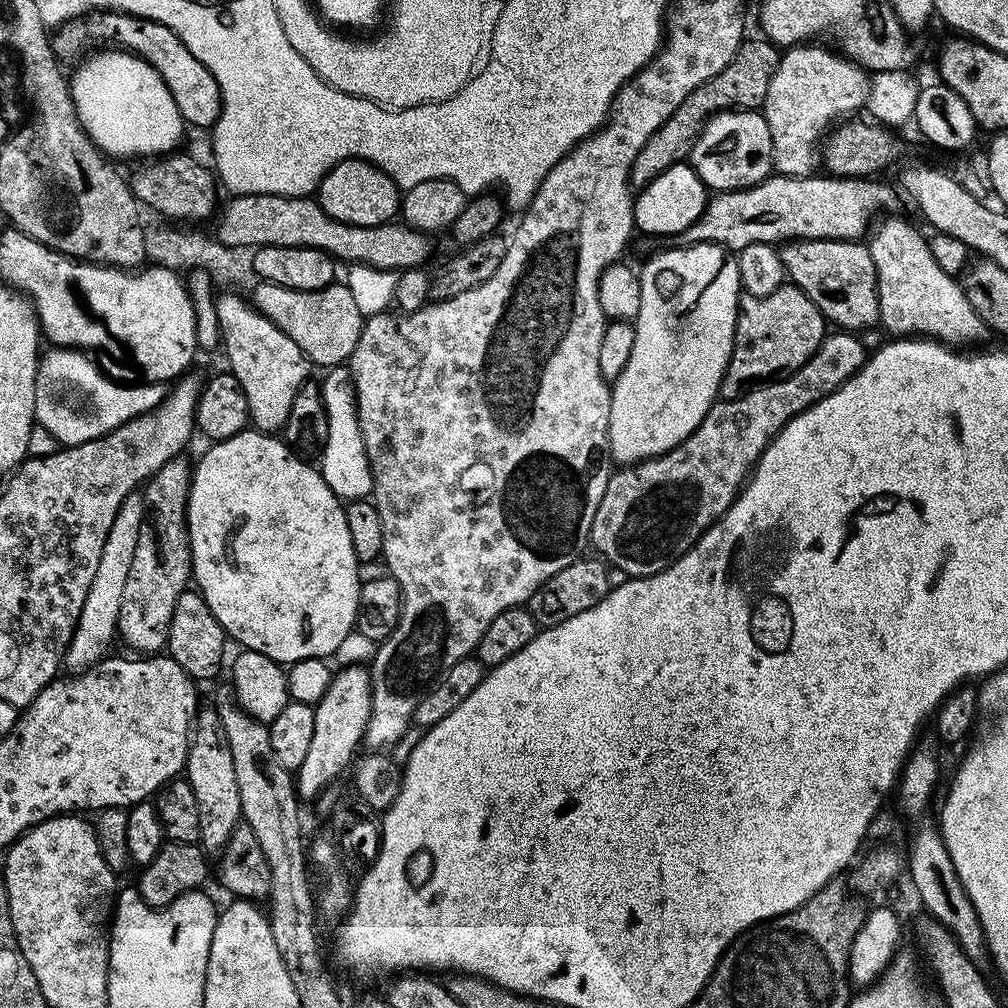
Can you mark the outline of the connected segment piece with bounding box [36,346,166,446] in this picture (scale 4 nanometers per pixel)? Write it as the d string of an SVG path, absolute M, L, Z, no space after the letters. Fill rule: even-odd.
M59 346L51 349L53 352L45 351L38 361L38 387L36 390L36 424L44 427L60 446L78 446L82 442L90 442L94 438L104 436L113 432L118 426L130 422L136 416L146 414L152 408L164 401L166 388L160 382L139 382L133 388L127 388L124 384L115 384L107 380L90 361L87 360L83 351L74 348L62 348ZM63 392L77 392L84 396L88 408L75 408L66 397L60 396Z

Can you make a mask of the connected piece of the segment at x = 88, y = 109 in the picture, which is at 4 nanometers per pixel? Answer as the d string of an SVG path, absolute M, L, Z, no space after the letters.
M96 50L89 56L92 57L70 76L70 91L80 125L97 148L112 158L159 158L171 153L175 149L172 147L183 138L186 125L178 114L178 106L174 106L174 98L170 98L170 90L166 90L166 82L162 82L158 70L154 70L154 66L150 66L143 55L123 50Z

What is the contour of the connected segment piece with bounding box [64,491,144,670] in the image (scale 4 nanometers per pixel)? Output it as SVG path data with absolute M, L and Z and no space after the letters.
M139 491L131 492L122 506L118 506L118 514L114 514L114 526L110 526L110 534L106 534L106 546L102 546L102 558L98 558L98 571L94 573L94 582L90 582L90 594L86 594L86 602L82 602L82 614L64 655L64 664L72 667L72 670L83 670L99 664L109 655L108 647L112 639L117 639L116 623L118 610L122 606L122 589L126 587L130 565L134 563L134 550L138 547L138 530L143 517L143 495Z

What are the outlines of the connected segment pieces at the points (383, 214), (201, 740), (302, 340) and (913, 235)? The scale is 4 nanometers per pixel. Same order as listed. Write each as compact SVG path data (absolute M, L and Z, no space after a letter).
M343 160L320 179L320 187L314 196L322 210L326 210L326 214L338 222L354 226L378 226L397 219L402 189L369 160Z
M201 707L196 713L192 734L188 742L188 761L184 772L194 799L198 802L199 843L205 853L223 853L230 834L241 823L242 803L238 792L237 775L234 774L233 755L227 745L223 724L219 721L215 707Z
M333 282L317 292L290 290L277 284L257 283L250 295L252 307L265 316L286 338L290 338L313 365L340 366L354 354L364 329L365 313L357 307L353 294L344 282Z
M891 216L871 229L872 240L867 241L878 278L879 323L896 338L927 338L949 346L978 343L986 333L986 326L970 306L963 283L934 262L925 233Z

